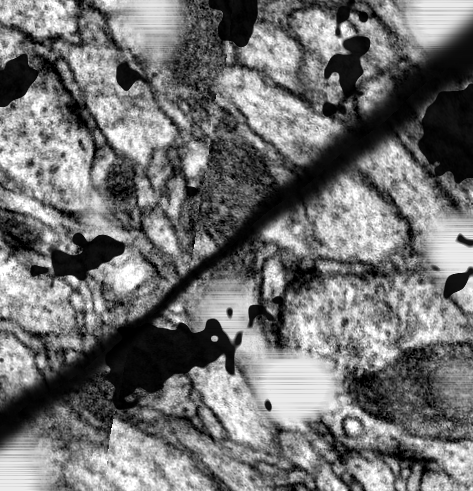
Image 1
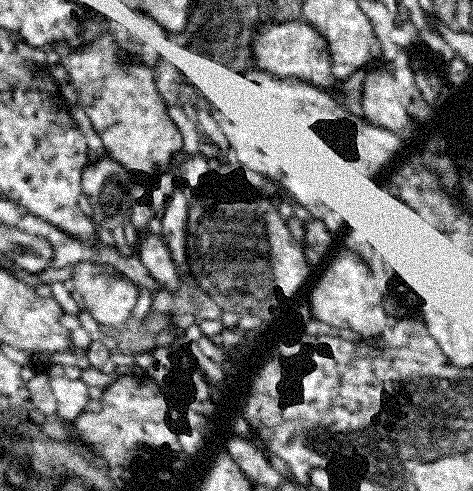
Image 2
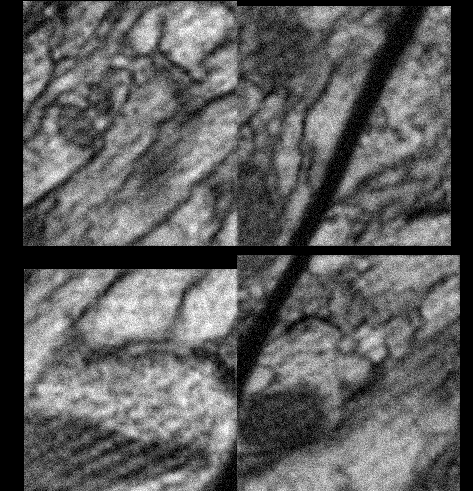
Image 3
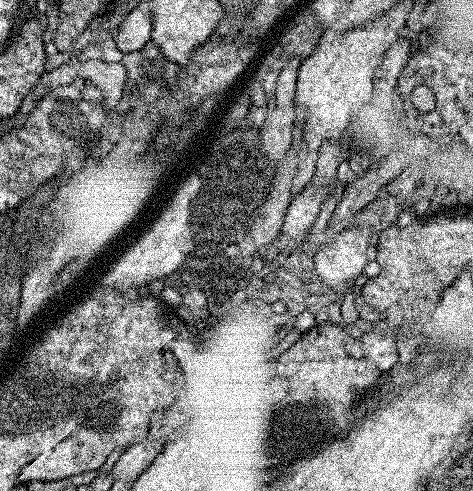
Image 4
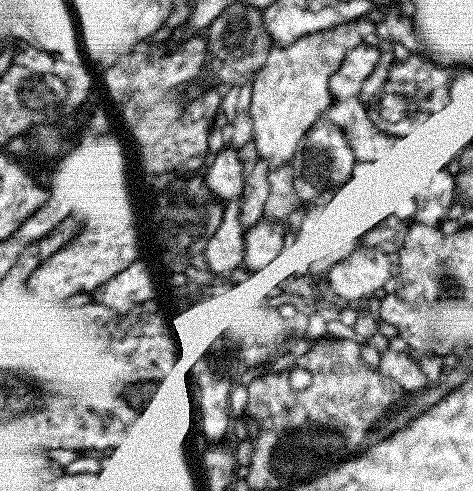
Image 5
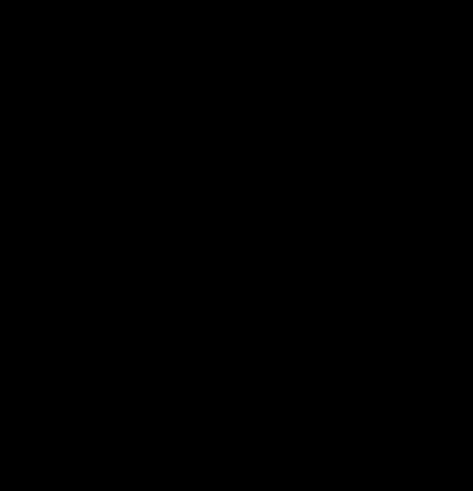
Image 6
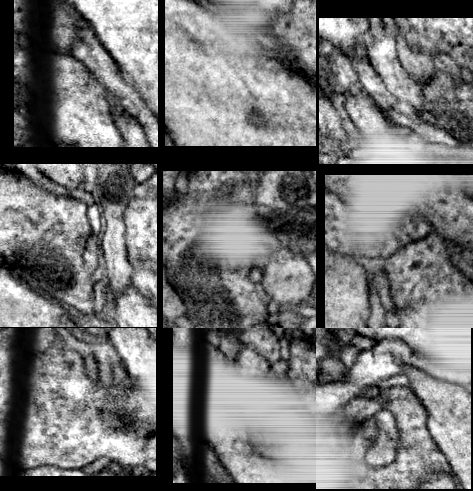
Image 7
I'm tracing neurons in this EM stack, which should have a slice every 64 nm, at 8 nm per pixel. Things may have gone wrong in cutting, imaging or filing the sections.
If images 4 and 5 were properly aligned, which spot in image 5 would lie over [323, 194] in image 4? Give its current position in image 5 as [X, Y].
[284, 214]

